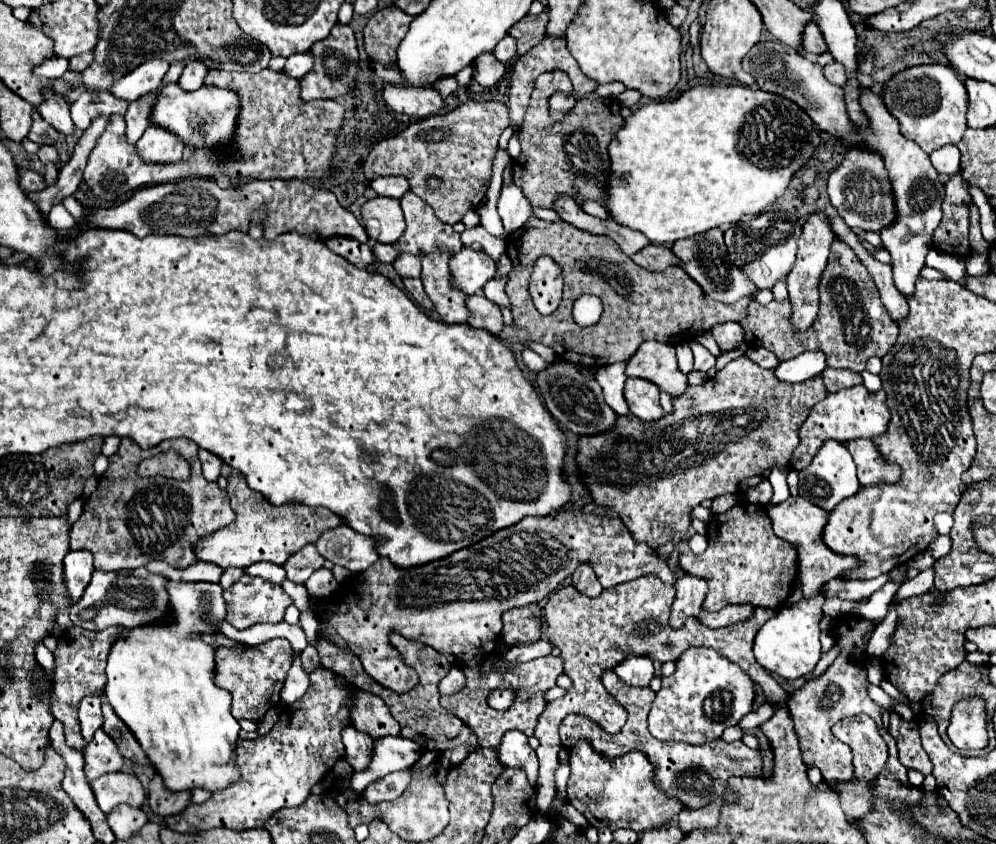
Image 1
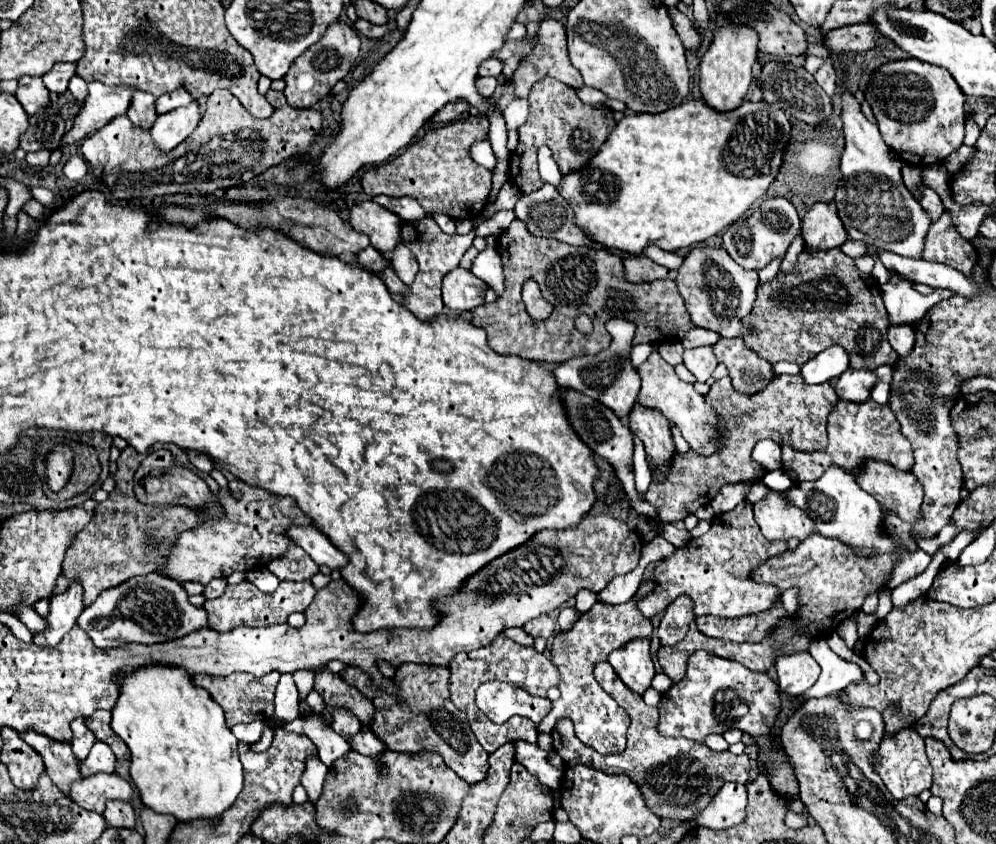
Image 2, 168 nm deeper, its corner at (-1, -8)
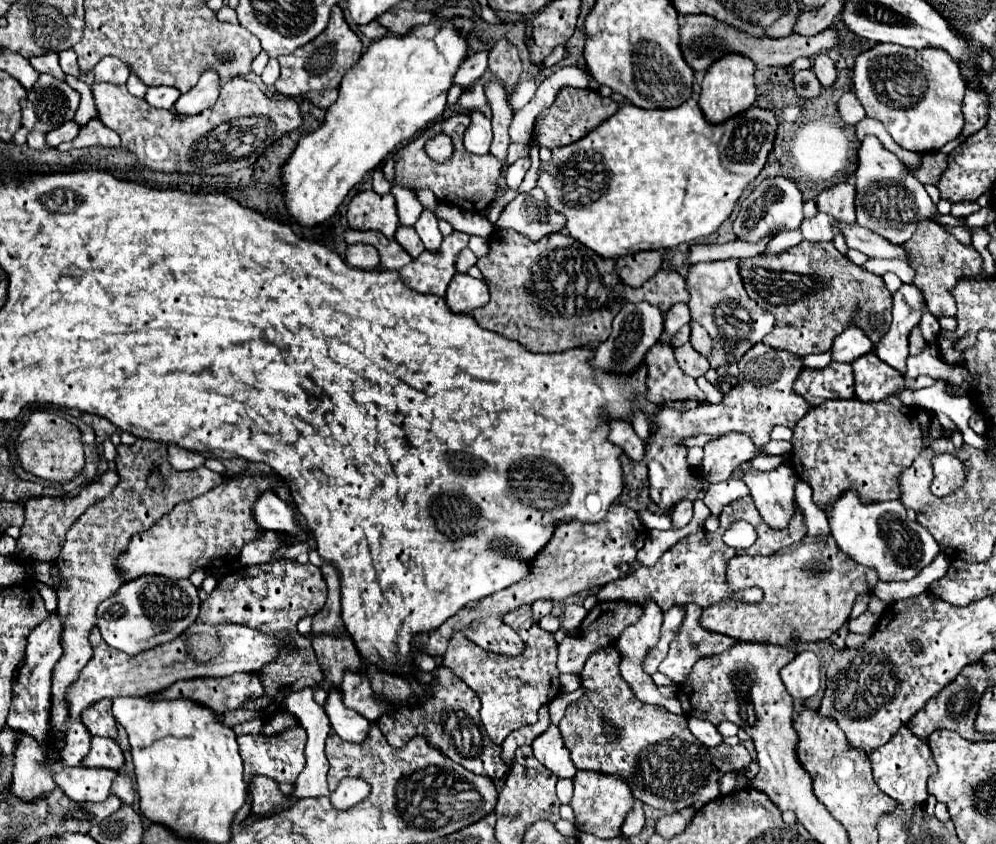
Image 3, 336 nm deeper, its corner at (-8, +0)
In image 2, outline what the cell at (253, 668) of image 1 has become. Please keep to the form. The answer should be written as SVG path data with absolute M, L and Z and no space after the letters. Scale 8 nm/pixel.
M270 671L264 679L256 679L252 675L236 673L228 677L214 677L214 675L194 675L194 683L210 691L212 699L224 709L226 725L234 727L236 723L252 723L252 721L268 721L274 713L274 693L278 685L280 673Z

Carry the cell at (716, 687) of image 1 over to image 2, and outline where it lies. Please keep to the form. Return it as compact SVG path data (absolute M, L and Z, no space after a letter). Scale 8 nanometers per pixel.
M696 651L688 659L688 671L680 683L674 683L656 705L660 719L658 731L664 737L684 737L690 741L704 743L704 739L712 733L724 733L728 729L740 729L758 739L760 747L760 765L762 771L768 773L772 787L788 799L788 807L792 811L802 811L804 803L798 797L798 781L794 777L792 765L784 751L776 751L774 739L770 737L770 729L780 709L778 687L766 673L754 673L744 665L716 657L708 651Z

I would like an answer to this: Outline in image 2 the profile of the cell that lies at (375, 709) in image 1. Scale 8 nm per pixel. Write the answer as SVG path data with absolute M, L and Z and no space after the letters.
M328 669L316 671L314 689L324 697L326 705L352 711L352 715L356 715L366 727L368 723L372 723L372 713L376 711L372 707L372 701L366 699L358 689L350 687L338 673L330 673Z

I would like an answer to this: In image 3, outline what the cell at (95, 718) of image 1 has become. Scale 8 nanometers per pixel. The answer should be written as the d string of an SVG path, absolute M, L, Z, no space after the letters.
M73 721L67 727L65 745L61 747L61 763L63 765L81 765L81 759L89 753L91 733L83 727L81 721Z

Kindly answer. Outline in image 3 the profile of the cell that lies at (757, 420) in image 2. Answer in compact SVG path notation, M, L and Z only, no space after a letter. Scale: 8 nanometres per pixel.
M831 363L825 369L803 369L795 381L795 393L803 395L811 405L827 399L851 399L853 369L847 363Z

